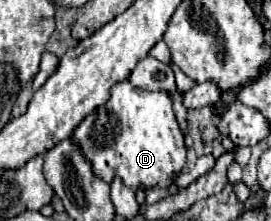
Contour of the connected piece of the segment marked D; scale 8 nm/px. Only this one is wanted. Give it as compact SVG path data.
M129 81L115 83L111 87L111 99L97 107L93 113L89 113L79 127L73 131L71 137L85 159L91 163L95 177L99 177L105 183L111 183L115 177L119 177L129 189L167 189L173 185L181 169L185 167L185 145L183 145L183 133L179 129L179 121L175 117L171 99L165 91L145 91L129 85Z

